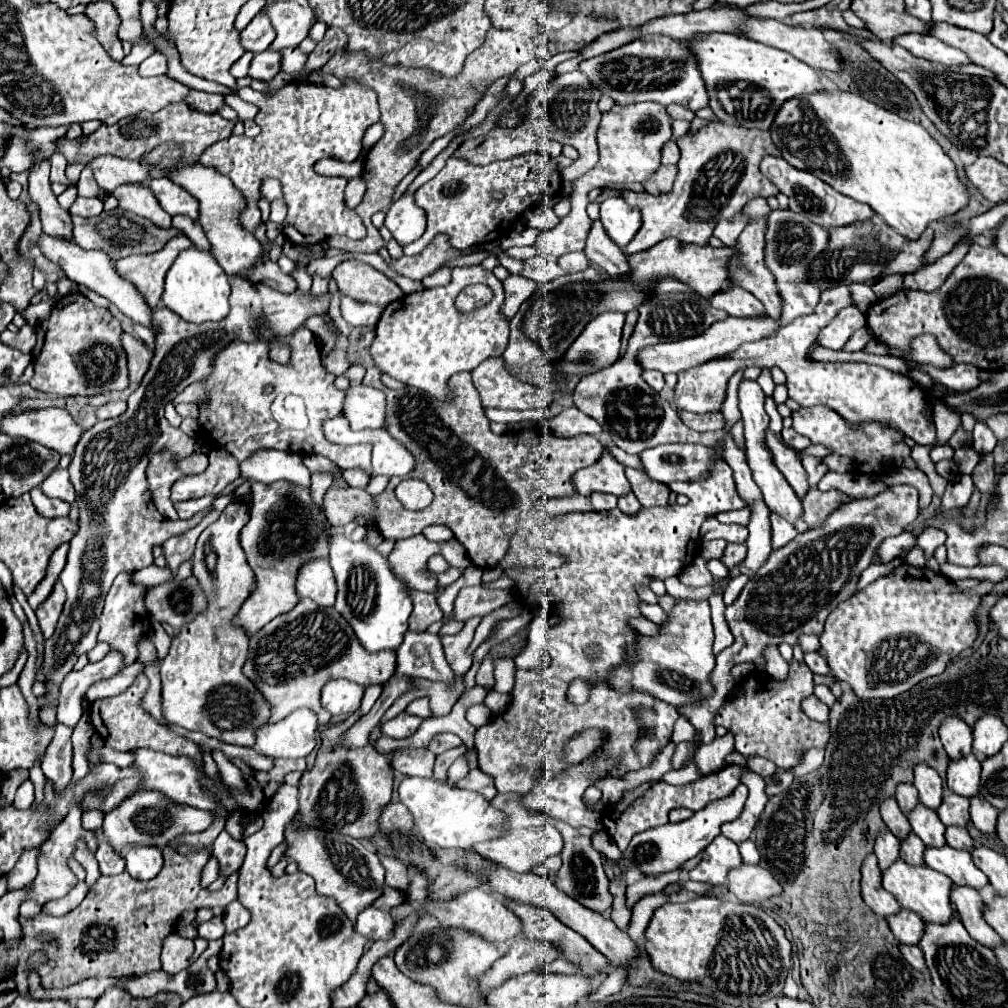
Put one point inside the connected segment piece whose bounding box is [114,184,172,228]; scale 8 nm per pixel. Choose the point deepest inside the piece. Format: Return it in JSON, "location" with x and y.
{"location":[136,198]}

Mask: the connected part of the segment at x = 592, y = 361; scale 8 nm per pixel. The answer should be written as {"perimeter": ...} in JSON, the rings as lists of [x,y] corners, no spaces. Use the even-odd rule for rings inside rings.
{"perimeter":[[[602,312],[598,314],[592,322],[588,322],[588,326],[584,328],[584,332],[574,340],[574,344],[570,346],[566,358],[562,360],[562,364],[556,366],[558,372],[562,372],[562,376],[572,378],[572,376],[588,376],[600,368],[608,368],[618,360],[618,352],[620,352],[620,336],[622,336],[622,326],[624,326],[626,314],[622,312]]]}

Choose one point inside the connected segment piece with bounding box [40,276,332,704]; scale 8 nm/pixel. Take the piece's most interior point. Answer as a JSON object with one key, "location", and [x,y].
{"location":[118,526]}

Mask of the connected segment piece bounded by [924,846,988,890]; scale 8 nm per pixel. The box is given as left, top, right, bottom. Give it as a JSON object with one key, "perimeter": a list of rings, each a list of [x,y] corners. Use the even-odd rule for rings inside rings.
{"perimeter":[[[950,846],[942,848],[926,848],[924,850],[924,864],[936,872],[946,874],[954,884],[972,886],[980,890],[988,884],[988,878],[974,866],[968,852],[954,850]]]}

